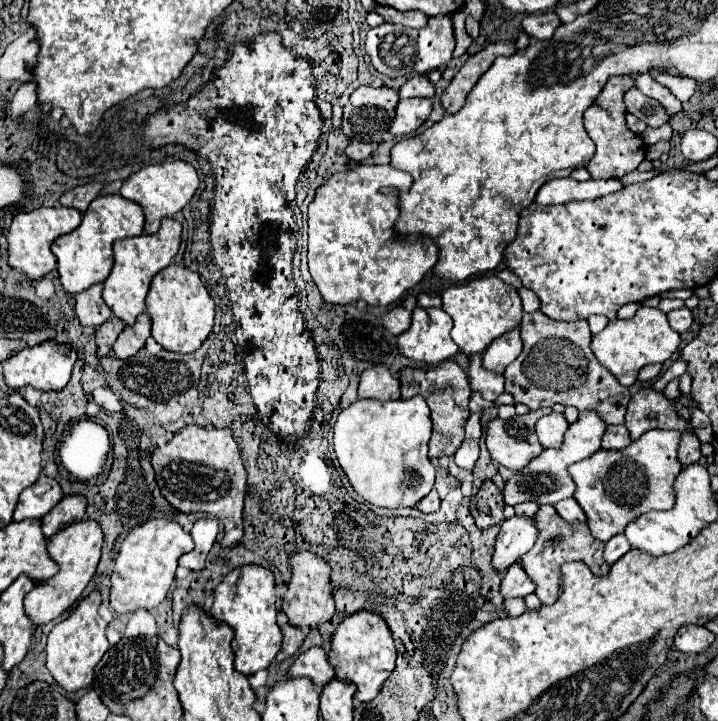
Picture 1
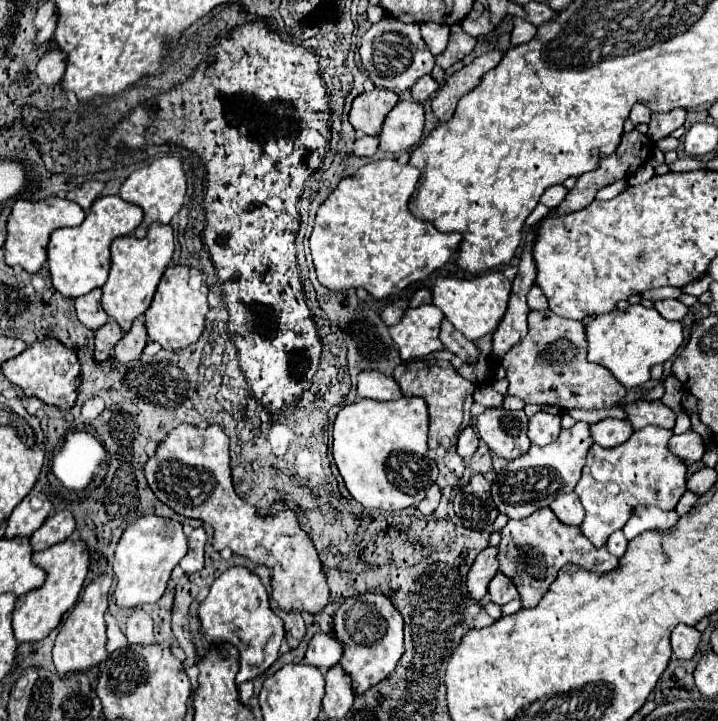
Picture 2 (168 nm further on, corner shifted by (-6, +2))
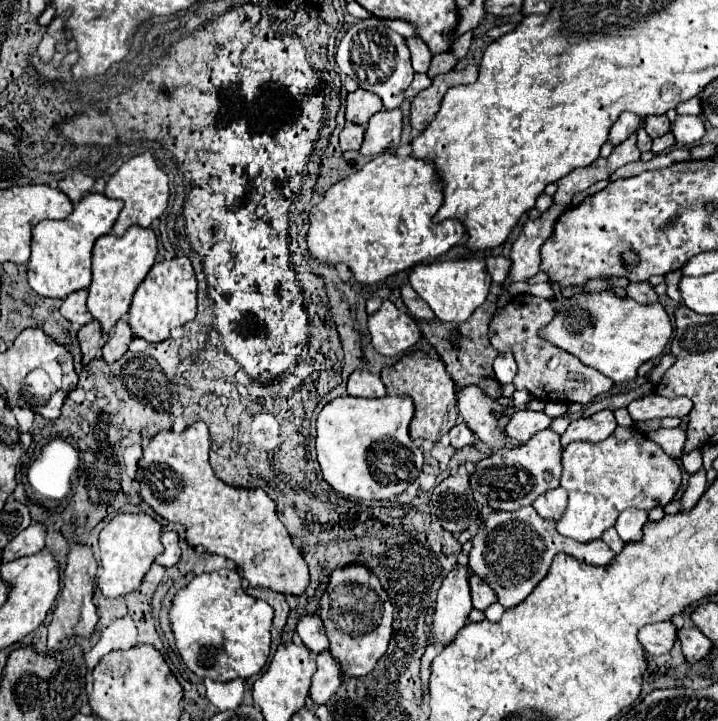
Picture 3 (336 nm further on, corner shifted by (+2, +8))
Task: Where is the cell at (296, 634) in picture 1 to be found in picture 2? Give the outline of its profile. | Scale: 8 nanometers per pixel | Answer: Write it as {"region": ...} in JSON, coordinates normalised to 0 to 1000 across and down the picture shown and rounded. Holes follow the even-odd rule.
{"region":[[[383,846],[383,852],[386,854],[391,854],[394,857],[394,863],[397,863],[397,888],[400,888],[400,893],[405,896],[405,899],[414,899],[416,896],[416,890],[419,890],[419,885],[425,882],[425,865],[422,865],[422,857],[419,857],[419,852],[414,849],[414,846],[408,846],[408,849],[397,849],[397,846]]]}

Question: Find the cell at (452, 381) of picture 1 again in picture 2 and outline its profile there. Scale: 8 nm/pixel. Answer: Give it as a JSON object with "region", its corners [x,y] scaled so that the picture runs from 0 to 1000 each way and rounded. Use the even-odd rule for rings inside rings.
{"region":[[[592,497],[558,505],[547,513],[547,524],[556,533],[561,549],[586,549],[595,558],[597,566],[597,621],[606,624],[611,619],[628,621],[636,613],[636,602],[645,594],[645,585],[653,588],[653,566],[659,560],[659,544],[662,535],[650,530],[645,521],[636,519],[636,513],[628,508],[628,502]]]}

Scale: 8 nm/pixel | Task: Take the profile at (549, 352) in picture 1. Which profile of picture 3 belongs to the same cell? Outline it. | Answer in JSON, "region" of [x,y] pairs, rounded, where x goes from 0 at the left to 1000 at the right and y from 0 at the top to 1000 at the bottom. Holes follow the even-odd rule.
{"region":[[[742,408],[714,411],[712,419],[687,438],[681,452],[681,472],[692,488],[712,485],[717,494],[720,521],[714,524],[714,535],[720,541],[734,541],[742,552],[756,558],[806,558],[815,563],[834,546],[848,544],[854,530],[829,510],[812,508],[804,494],[795,494],[792,488],[784,488],[781,483],[773,483],[773,477],[753,469],[751,460],[762,452],[762,447],[770,444],[770,438],[773,430],[762,416]]]}

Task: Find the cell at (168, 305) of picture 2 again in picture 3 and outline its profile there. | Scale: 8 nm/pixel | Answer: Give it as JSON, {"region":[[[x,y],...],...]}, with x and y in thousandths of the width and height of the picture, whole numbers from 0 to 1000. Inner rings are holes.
{"region":[[[263,358],[221,361],[196,391],[180,427],[180,449],[188,466],[205,474],[227,474],[238,466],[238,458],[260,449],[274,436],[274,386],[269,380]]]}

